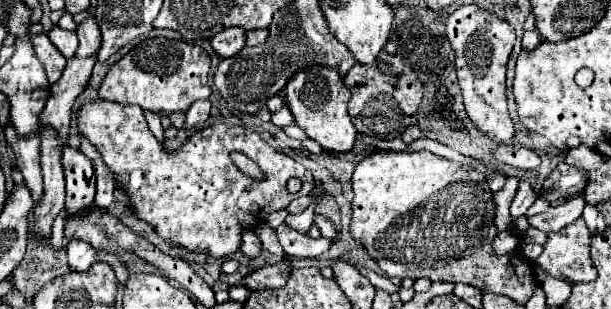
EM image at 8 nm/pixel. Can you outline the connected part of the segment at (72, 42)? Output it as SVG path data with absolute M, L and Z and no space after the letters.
M53 26L47 36L65 58L73 58L75 56L75 50L79 46L79 40L77 40L75 32L69 32L69 30L63 30L59 26Z

